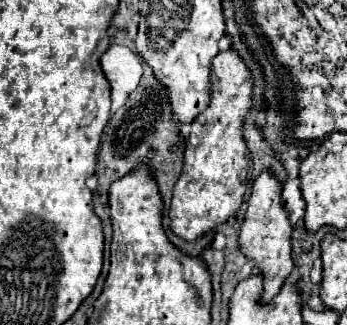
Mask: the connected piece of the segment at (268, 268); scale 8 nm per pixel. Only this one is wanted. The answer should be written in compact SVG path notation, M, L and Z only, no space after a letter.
M263 169L253 183L253 193L245 213L245 223L241 225L241 235L239 235L241 251L249 259L253 259L257 271L265 275L265 291L261 297L263 303L269 303L279 293L285 279L293 271L293 259L291 259L293 223L289 221L289 213L285 209L281 193L283 193L281 181L269 169Z

